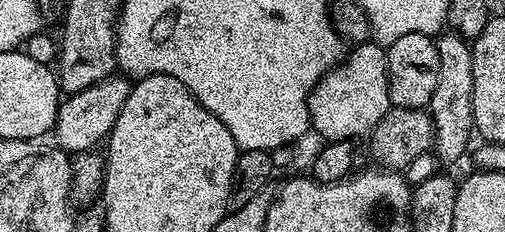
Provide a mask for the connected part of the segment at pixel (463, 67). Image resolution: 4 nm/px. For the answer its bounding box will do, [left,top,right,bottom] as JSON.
[427,34,474,163]

